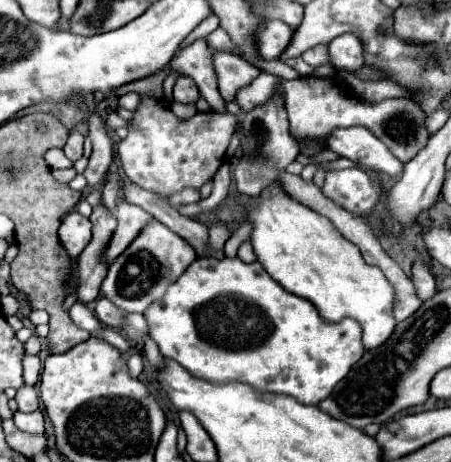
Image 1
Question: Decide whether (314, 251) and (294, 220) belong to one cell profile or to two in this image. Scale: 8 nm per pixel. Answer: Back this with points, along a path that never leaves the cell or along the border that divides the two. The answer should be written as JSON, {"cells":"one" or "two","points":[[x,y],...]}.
{"cells":"one","points":[[309,245]]}

